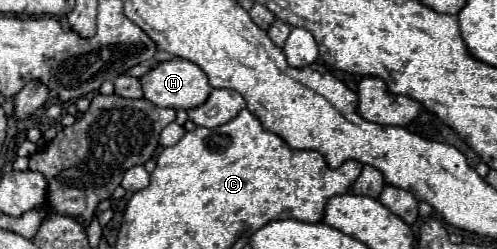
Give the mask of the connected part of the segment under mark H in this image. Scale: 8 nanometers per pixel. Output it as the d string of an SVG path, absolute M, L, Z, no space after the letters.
M172 58L172 60L164 60L156 64L150 72L146 72L140 78L140 84L142 84L142 92L146 100L150 100L156 106L174 108L174 110L190 110L194 106L200 106L212 90L206 74L194 62L188 62L182 58Z

